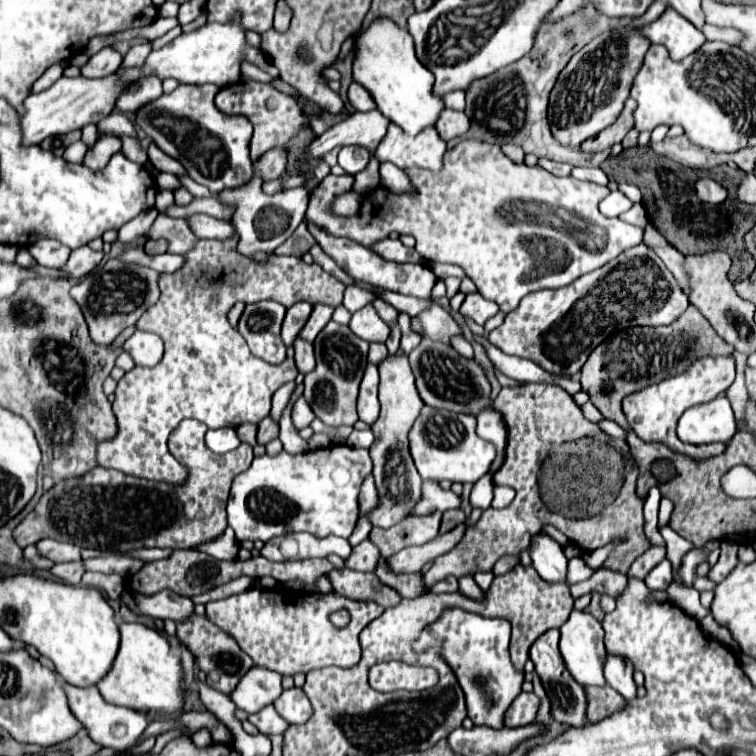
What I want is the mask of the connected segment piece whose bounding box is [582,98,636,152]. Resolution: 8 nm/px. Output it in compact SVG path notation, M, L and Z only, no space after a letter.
M628 98L628 100L624 102L624 108L622 108L618 120L616 120L612 126L608 126L606 130L602 130L602 132L598 132L596 136L588 138L588 140L582 144L582 150L584 150L584 152L600 152L600 150L604 150L604 148L614 146L616 142L622 142L622 138L628 134L628 130L634 128L634 120L632 120L634 108L636 108L636 102L634 102L632 98Z

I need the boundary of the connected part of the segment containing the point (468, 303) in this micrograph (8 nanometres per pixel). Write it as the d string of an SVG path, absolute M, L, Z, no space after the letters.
M468 294L460 308L460 314L466 318L472 318L476 324L484 324L484 320L494 316L498 310L500 310L498 304L484 300L480 294Z

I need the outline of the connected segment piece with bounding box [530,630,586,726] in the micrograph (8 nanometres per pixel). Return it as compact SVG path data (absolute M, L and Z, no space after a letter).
M558 630L544 632L530 648L530 660L536 666L536 674L540 676L546 694L552 700L552 716L558 722L570 724L570 726L584 726L586 724L586 694L584 688L566 672L566 666L562 664L562 656L558 652Z

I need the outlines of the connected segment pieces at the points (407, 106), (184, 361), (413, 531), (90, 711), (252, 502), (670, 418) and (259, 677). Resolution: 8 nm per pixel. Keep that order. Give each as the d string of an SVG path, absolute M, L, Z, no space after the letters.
M382 16L354 38L354 46L352 78L370 92L376 108L388 120L398 124L410 138L414 138L422 128L434 126L434 120L438 120L438 112L442 112L444 104L440 96L432 94L434 76L416 58L410 32Z
M238 234L228 240L198 240L192 250L184 254L184 266L172 274L162 274L158 278L160 298L152 304L142 318L136 322L136 330L154 332L164 342L164 358L152 368L132 368L122 376L116 388L116 398L112 402L112 410L118 422L118 432L110 440L98 442L96 464L102 468L114 468L124 474L132 474L144 480L168 482L182 486L188 476L186 466L182 466L166 446L170 432L186 418L194 418L204 422L208 428L238 428L244 422L258 424L262 418L270 414L272 394L286 382L294 380L298 370L294 358L286 358L282 364L268 364L250 354L248 344L242 340L240 332L230 326L228 312L236 302L254 304L260 300L274 300L282 306L290 308L292 304L306 300L310 304L328 304L340 306L344 284L332 274L324 272L318 264L304 264L294 256L276 256L268 254L266 260L256 262L254 258L242 256L236 250Z
M434 512L428 516L410 516L388 530L372 528L368 538L380 550L382 558L388 558L406 546L422 546L434 540L438 536L440 518L442 518L440 512Z
M62 682L62 688L64 688L64 694L68 698L68 706L70 706L72 714L82 722L82 726L88 730L90 738L96 744L100 744L100 746L110 746L110 748L124 750L124 748L132 746L142 736L142 732L148 726L148 718L146 718L144 712L138 712L138 710L130 710L130 708L124 708L124 706L114 706L114 704L104 702L102 696L98 694L98 688L96 686L76 688L76 686L70 686L70 684L64 684Z
M346 444L308 450L302 454L288 454L282 450L274 458L264 454L260 458L254 458L252 466L234 478L228 500L228 526L234 530L238 542L242 540L268 542L270 538L298 530L310 532L316 538L326 538L326 536L350 538L360 512L358 510L360 484L368 474L370 474L368 450L350 448Z
M706 356L696 360L686 372L680 376L674 376L670 380L662 380L654 386L648 386L644 390L638 390L634 394L628 394L622 400L624 416L630 424L630 428L636 432L636 436L644 442L660 442L666 444L672 452L678 452L682 456L690 456L696 462L720 456L726 450L726 444L686 444L680 442L676 436L676 424L682 412L694 404L710 402L720 392L724 392L732 384L732 356Z
M252 666L238 682L238 688L230 694L236 708L252 714L272 704L282 694L282 676L264 666Z

